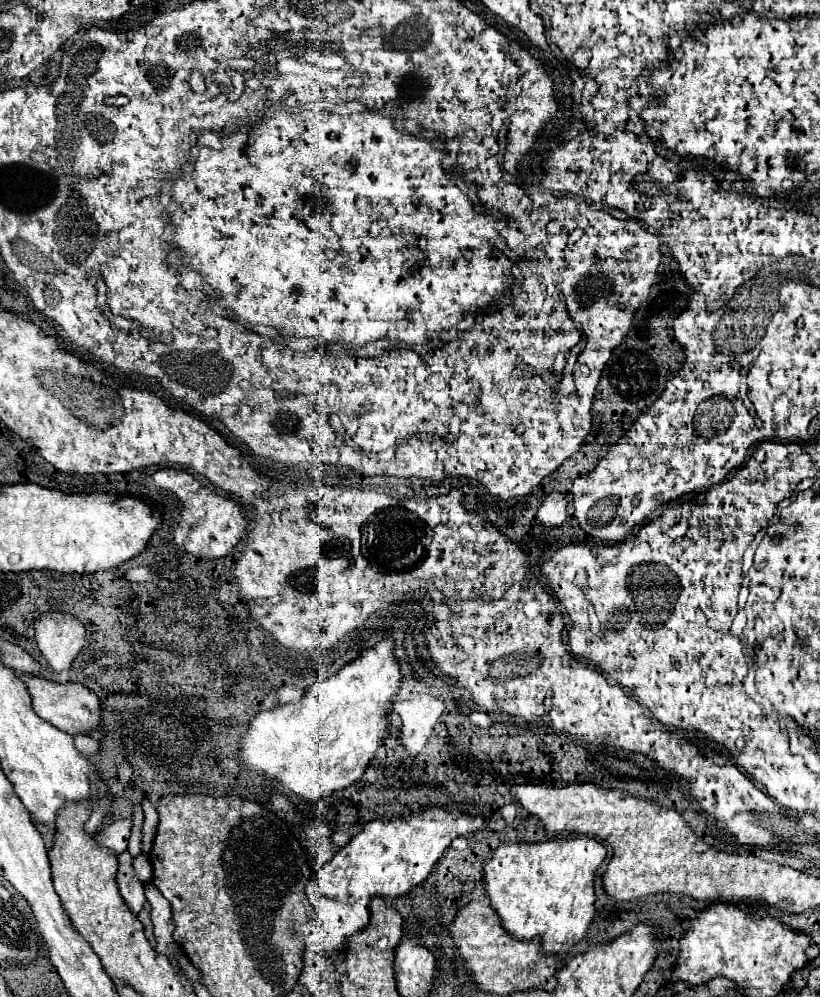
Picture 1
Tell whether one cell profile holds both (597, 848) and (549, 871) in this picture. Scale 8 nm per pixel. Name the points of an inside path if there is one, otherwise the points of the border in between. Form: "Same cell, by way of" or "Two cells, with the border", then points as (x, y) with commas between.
Same cell, by way of (578, 860)

